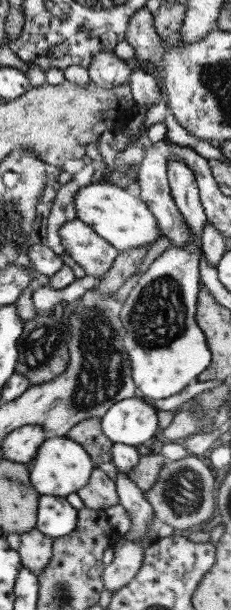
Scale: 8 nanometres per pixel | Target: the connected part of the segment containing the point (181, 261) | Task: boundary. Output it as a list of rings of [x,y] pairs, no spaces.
[[[170,155],[168,157],[167,175],[173,199],[192,233],[192,240],[184,246],[171,243],[151,263],[149,269],[139,275],[137,285],[130,291],[120,311],[121,323],[123,324],[123,329],[126,331],[122,337],[123,347],[127,347],[127,353],[131,357],[133,381],[137,390],[150,401],[177,395],[187,385],[199,381],[199,375],[205,373],[209,365],[212,365],[212,354],[208,347],[206,335],[196,320],[198,293],[200,290],[199,287],[201,287],[199,284],[201,283],[201,235],[203,235],[203,227],[209,221],[203,211],[195,175],[193,175],[193,171],[185,165],[185,162],[180,157],[176,157],[176,155]]]

